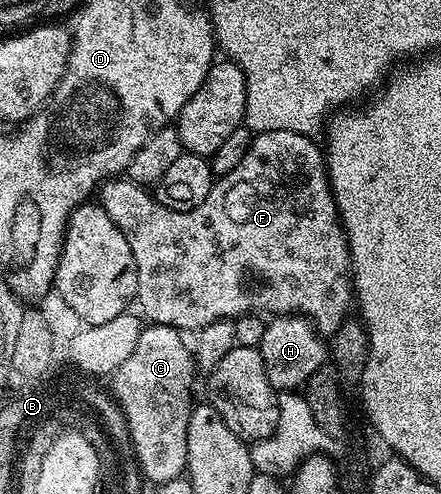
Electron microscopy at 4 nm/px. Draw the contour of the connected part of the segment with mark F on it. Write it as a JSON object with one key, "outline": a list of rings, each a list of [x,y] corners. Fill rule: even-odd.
{"outline":[[[269,130],[256,132],[251,137],[249,150],[245,150],[245,158],[229,170],[229,174],[218,177],[209,190],[209,198],[201,202],[188,212],[169,210],[169,206],[161,206],[154,195],[144,185],[134,184],[126,178],[112,178],[99,185],[97,189],[97,202],[113,218],[117,230],[125,234],[125,242],[129,242],[129,250],[133,250],[133,258],[137,262],[137,286],[139,294],[137,304],[143,307],[142,315],[150,323],[164,324],[170,328],[180,330],[198,330],[204,328],[209,322],[217,322],[228,318],[238,318],[252,314],[274,314],[275,316],[290,316],[298,314],[306,316],[315,325],[316,332],[324,338],[330,338],[348,319],[353,308],[353,285],[351,283],[351,251],[347,245],[347,234],[343,231],[343,224],[339,220],[339,211],[331,193],[331,183],[327,180],[327,161],[322,147],[315,145],[316,141],[305,134],[297,134],[293,130]]]}

